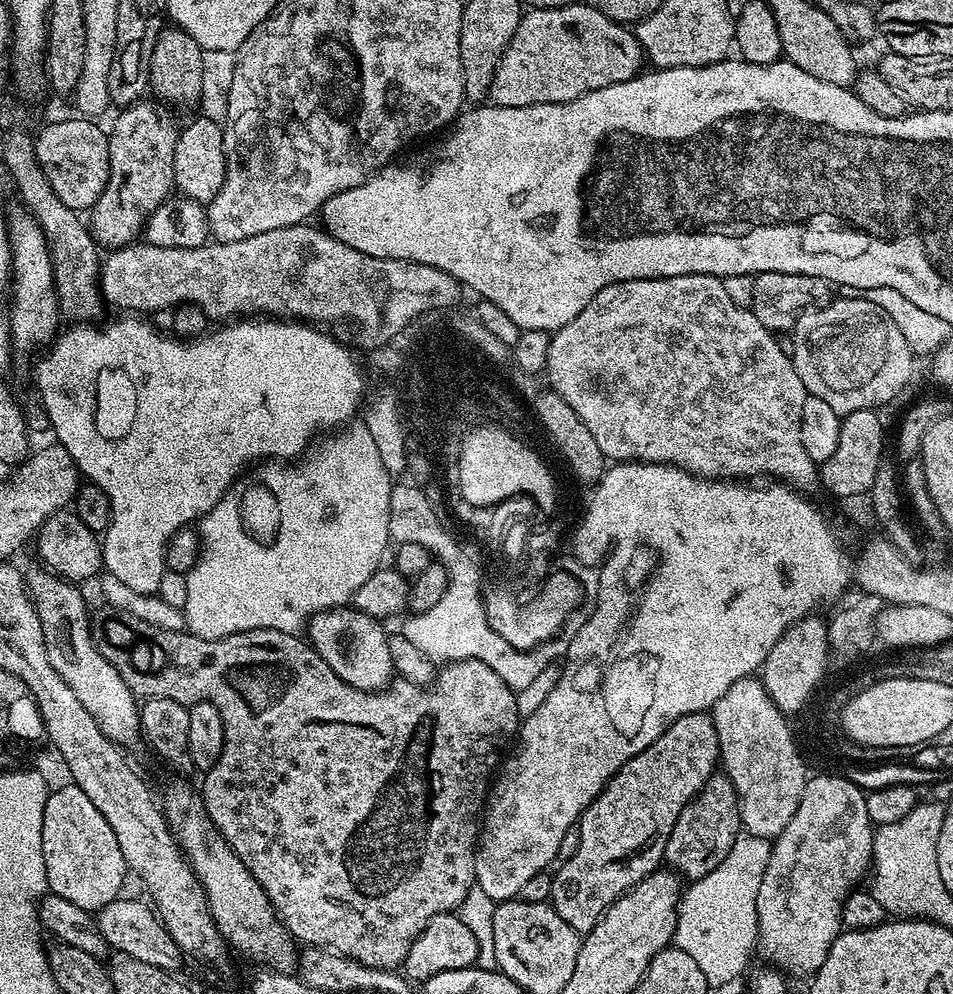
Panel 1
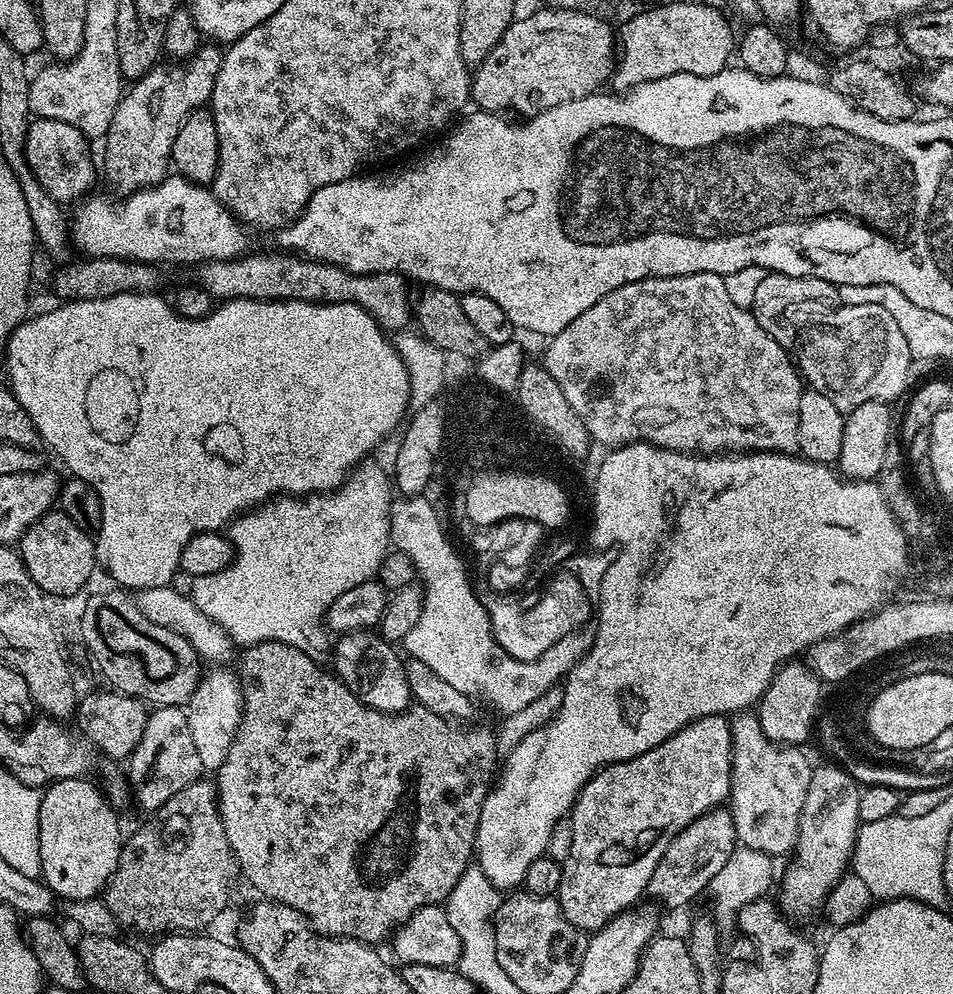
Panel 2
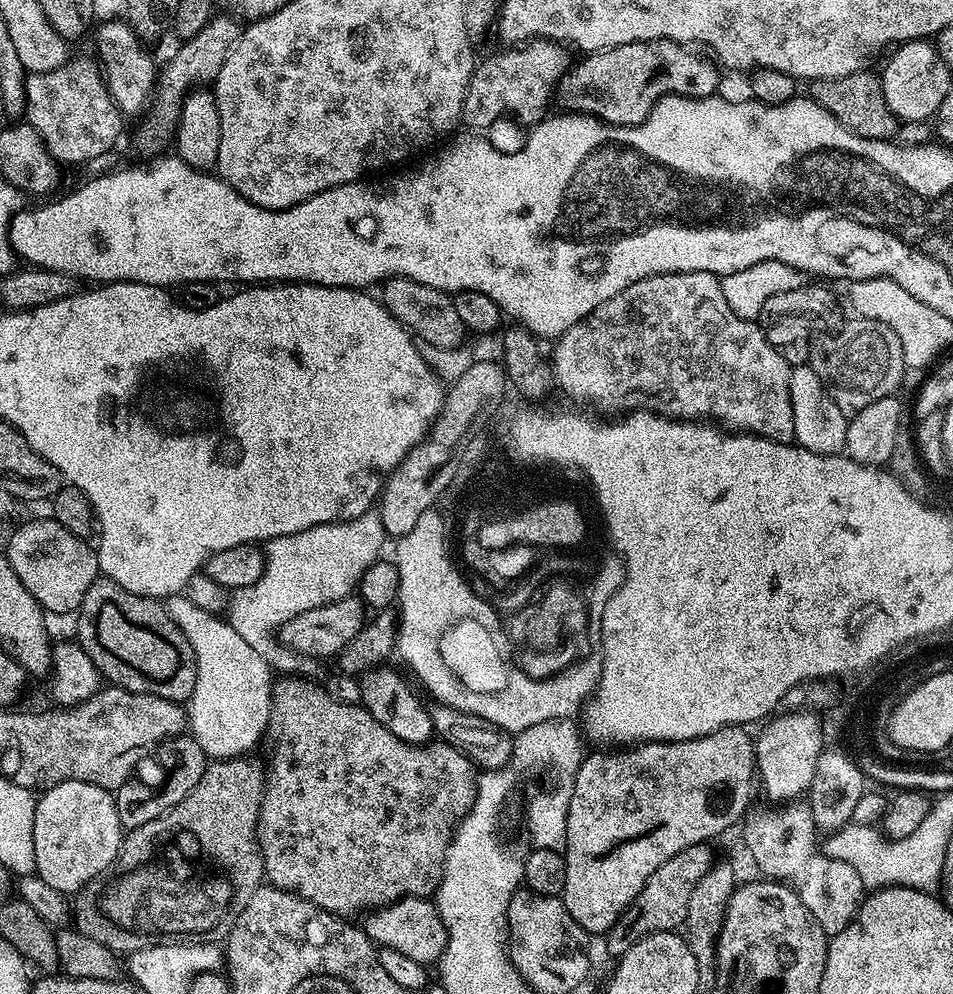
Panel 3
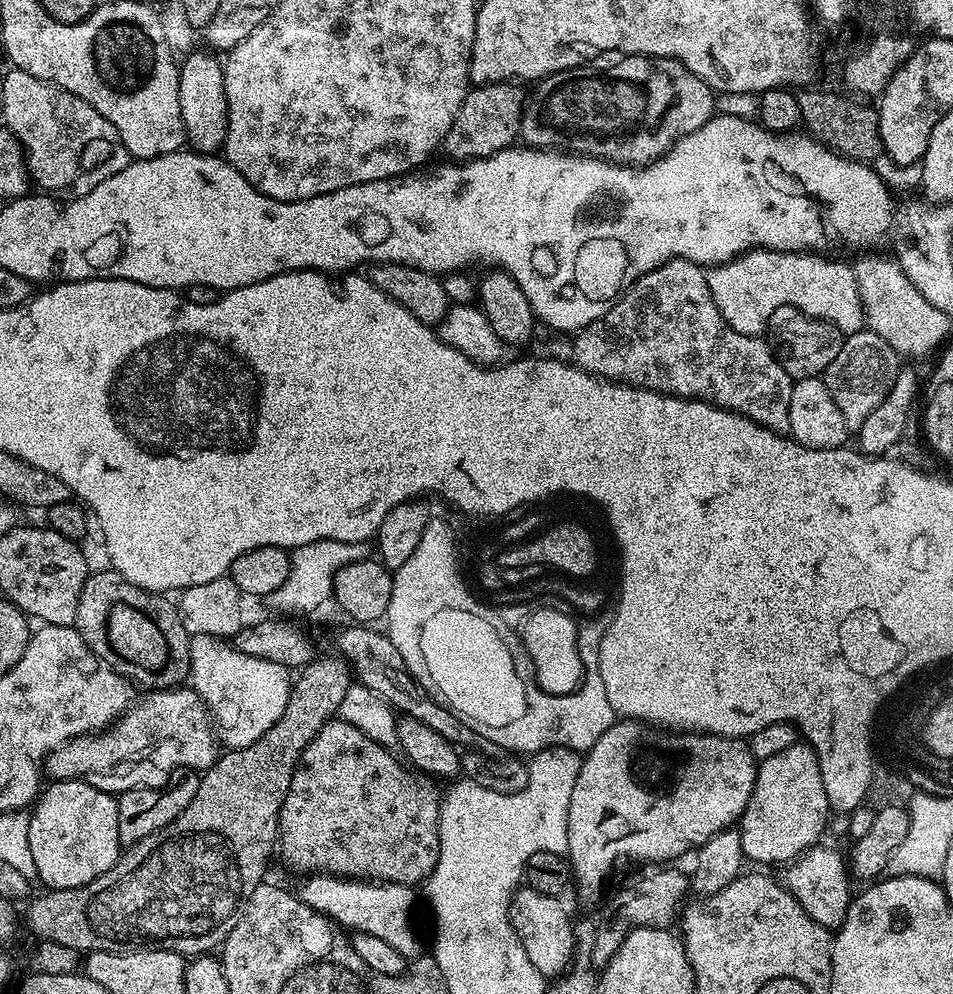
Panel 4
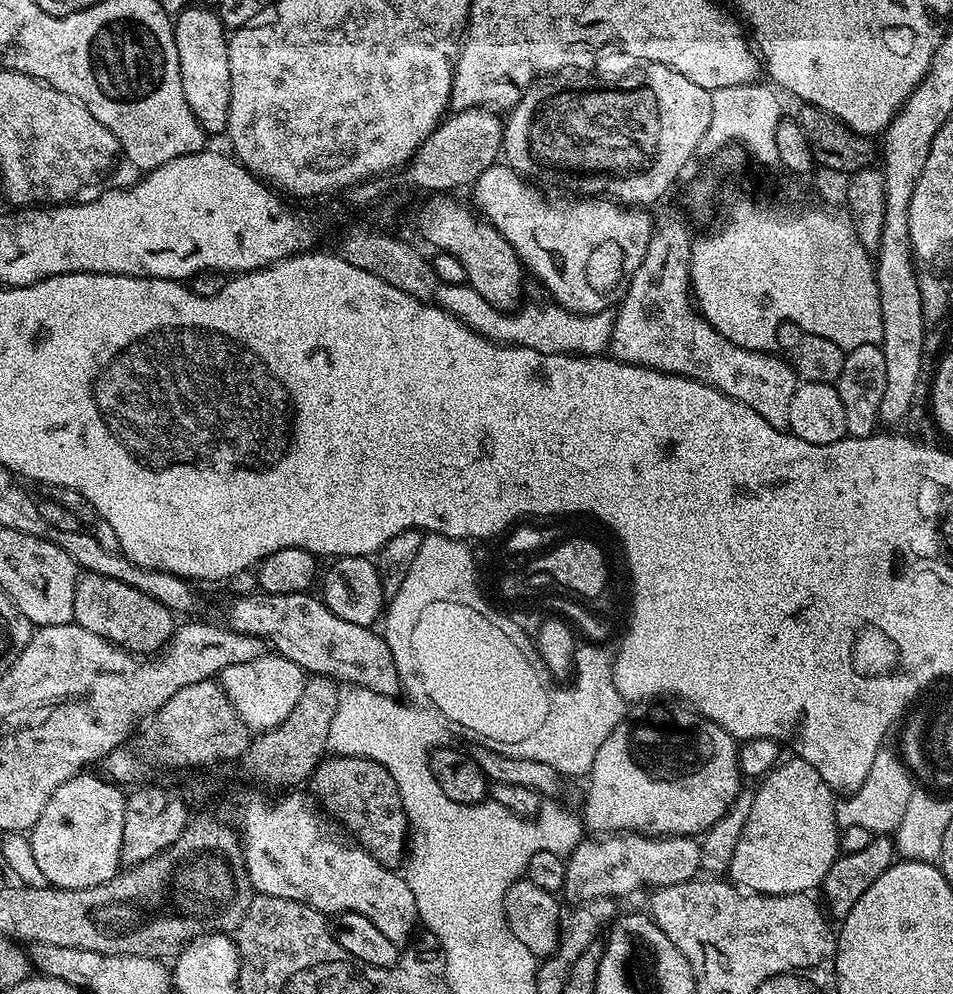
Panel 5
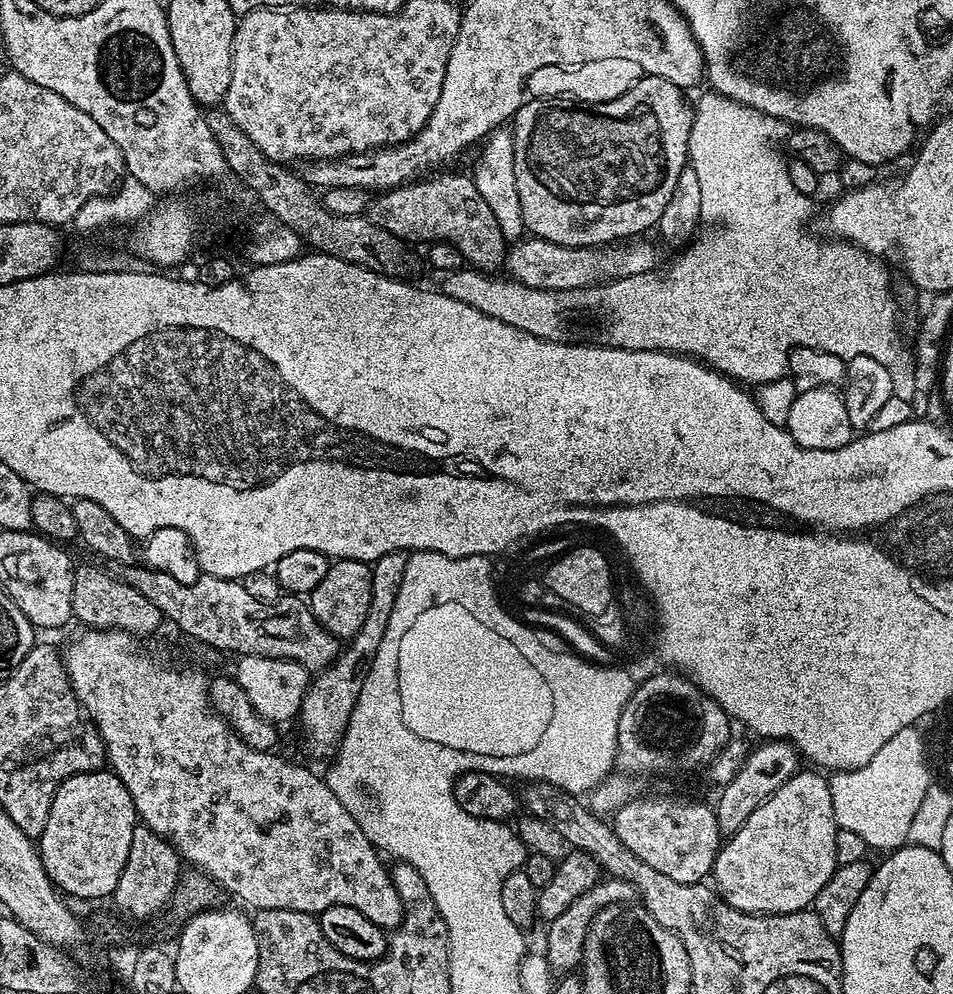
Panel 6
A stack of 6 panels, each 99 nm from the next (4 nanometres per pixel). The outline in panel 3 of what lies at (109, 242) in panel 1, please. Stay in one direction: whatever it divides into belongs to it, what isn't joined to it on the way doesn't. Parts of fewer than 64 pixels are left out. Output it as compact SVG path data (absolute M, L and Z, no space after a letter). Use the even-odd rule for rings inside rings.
M213 15L212 20L206 22L206 26L202 26L202 30L194 34L194 38L183 41L179 45L181 48L159 69L154 99L150 104L149 114L151 114L148 119L139 121L140 129L136 132L136 148L148 155L145 157L152 158L165 151L164 139L167 136L169 139L176 131L184 97L193 89L200 90L211 85L218 78L218 70L222 70L222 65L226 63L229 48L239 40L242 31L241 25L236 25L235 15L224 15L228 16Z

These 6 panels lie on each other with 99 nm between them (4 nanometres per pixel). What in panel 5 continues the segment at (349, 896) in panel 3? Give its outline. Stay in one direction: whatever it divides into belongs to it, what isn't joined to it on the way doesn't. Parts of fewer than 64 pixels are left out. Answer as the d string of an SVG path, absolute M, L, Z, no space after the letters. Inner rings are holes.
M329 755L327 758L321 760L320 765L312 771L310 777L311 784L312 788L310 787L310 792L314 797L315 803L359 847L366 849L378 863L395 869L405 859L406 845L410 840L408 819L404 813L404 807L400 801L398 786L394 782L394 778L390 778L390 774L378 762L367 760L366 758L358 758L357 756Z

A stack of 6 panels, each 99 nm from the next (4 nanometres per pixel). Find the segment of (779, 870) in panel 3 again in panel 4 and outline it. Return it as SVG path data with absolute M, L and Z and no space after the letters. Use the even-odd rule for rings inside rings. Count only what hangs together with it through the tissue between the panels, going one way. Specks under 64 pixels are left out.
M824 847L809 848L803 856L787 865L783 869L782 883L788 893L800 903L802 910L806 910L806 914L810 914L814 922L818 922L818 926L835 930L842 926L852 905L853 881L850 879L850 869L845 857L840 857L832 848Z

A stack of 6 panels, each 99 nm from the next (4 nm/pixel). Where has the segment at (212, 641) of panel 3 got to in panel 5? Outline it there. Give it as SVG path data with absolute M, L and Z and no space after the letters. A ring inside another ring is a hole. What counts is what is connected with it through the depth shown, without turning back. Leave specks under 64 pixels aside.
M265 654L254 662L242 662L242 666L230 666L220 673L218 683L226 690L234 710L249 730L257 733L276 728L294 710L298 697L302 695L306 673L284 656Z

